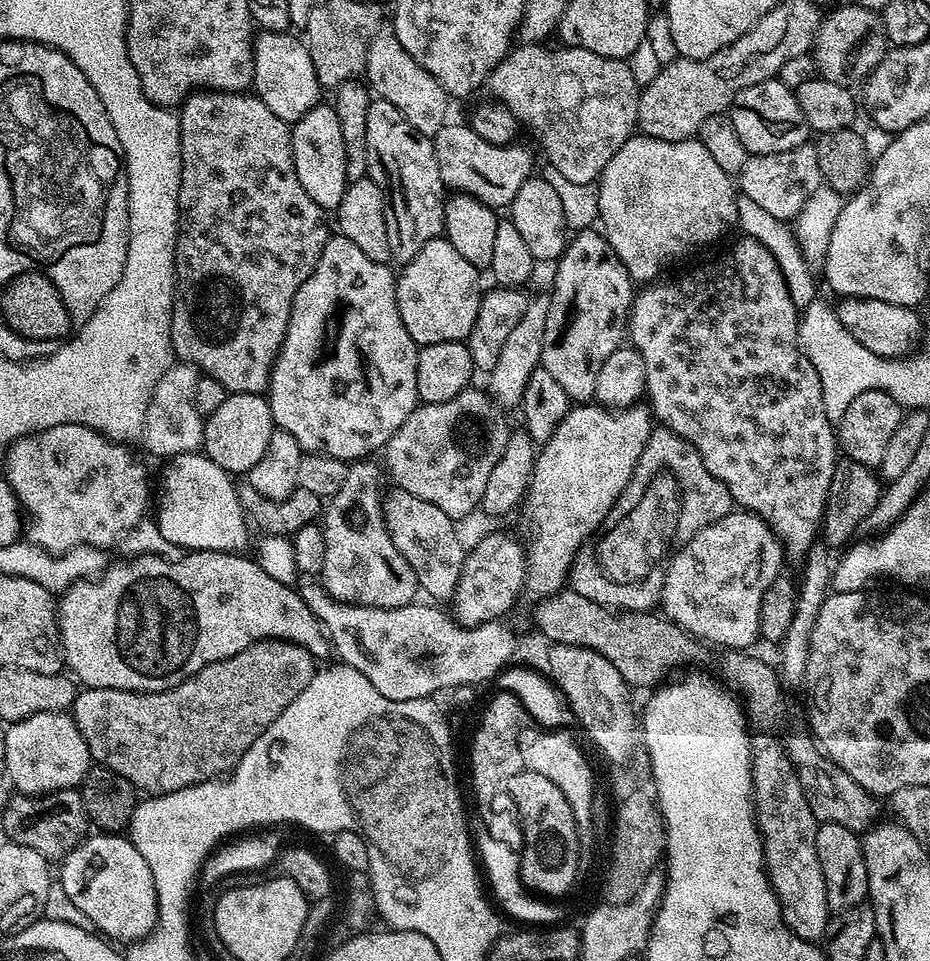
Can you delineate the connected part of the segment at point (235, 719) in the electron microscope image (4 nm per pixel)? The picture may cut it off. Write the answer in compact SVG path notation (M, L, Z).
M259 640L250 646L246 646L246 650L234 654L222 662L214 662L203 668L198 674L186 678L178 686L167 688L161 692L127 692L126 690L110 690L109 688L84 688L77 691L76 701L71 706L70 715L72 721L78 726L82 738L86 738L86 746L97 765L122 774L122 778L129 780L133 788L141 793L177 792L182 790L183 787L190 787L194 780L204 779L204 777L214 779L216 775L229 772L229 765L240 756L241 749L247 748L248 744L255 740L257 734L264 733L274 723L278 714L282 714L282 710L286 710L286 706L290 706L290 702L294 702L294 698L298 698L298 694L302 694L302 690L306 690L310 678L317 671L317 661L301 644L292 644L288 640Z

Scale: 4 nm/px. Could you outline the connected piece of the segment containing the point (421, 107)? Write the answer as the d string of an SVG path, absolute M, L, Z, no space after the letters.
M382 26L371 40L364 76L371 91L379 99L398 106L398 110L419 133L433 136L447 123L450 103L448 92L432 74L410 57L390 26Z

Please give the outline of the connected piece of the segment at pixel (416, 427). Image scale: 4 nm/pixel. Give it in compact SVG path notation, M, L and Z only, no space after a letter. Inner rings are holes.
M475 387L465 388L462 394L454 394L450 402L434 402L420 404L402 426L398 426L390 442L382 449L383 463L387 475L397 489L412 494L433 506L438 506L455 522L460 522L463 516L468 516L479 509L482 502L482 490L486 490L486 482L498 466L498 458L502 458L502 450L506 450L506 442L510 435L508 420L503 416L501 405L497 404L487 391L475 392Z

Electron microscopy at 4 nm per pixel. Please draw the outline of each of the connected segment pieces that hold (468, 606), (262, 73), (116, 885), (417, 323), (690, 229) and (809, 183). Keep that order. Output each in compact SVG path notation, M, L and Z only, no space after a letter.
M492 532L484 536L476 545L467 549L467 556L461 570L461 577L458 578L456 591L450 599L450 612L456 623L473 628L479 624L490 624L504 618L504 615L511 610L519 598L520 592L525 591L528 579L528 558L523 543L519 544L512 536L504 532Z
M261 31L252 41L254 54L254 74L252 88L254 94L278 118L294 122L306 114L316 104L321 103L322 89L318 74L314 74L314 62L310 62L308 46L299 35L292 36L291 31Z
M95 834L89 835L77 848L70 850L68 857L59 861L60 876L58 872L58 883L66 890L66 895L71 899L79 910L82 910L86 917L90 918L92 928L99 935L107 938L109 941L117 942L116 940L124 940L123 942L131 942L133 940L141 940L146 938L154 930L156 919L158 918L158 894L154 890L154 874L150 874L150 866L146 866L146 858L142 858L142 854L138 854L138 850L132 844L131 839L124 834Z
M447 238L431 240L414 254L412 260L403 265L404 268L396 276L396 305L398 314L402 314L402 326L406 326L406 334L417 344L437 344L438 342L467 341L470 330L474 326L474 318L478 318L478 306L482 295L480 288L481 273L454 246L450 246Z
M633 134L622 147L618 150L618 154L614 154L614 158L610 158L610 162L606 162L606 166L602 170L598 187L598 210L600 211L599 227L604 233L604 237L610 242L610 246L614 250L614 254L618 254L618 258L626 266L626 270L630 274L633 282L652 282L657 279L656 276L664 267L667 266L668 260L664 256L658 256L658 246L696 246L698 244L712 244L728 227L731 228L737 223L737 204L738 197L736 186L731 175L726 170L722 170L722 166L718 166L718 162L714 162L714 157L706 151L706 146L702 146L702 142L698 138L689 138L687 140L663 140L662 138L650 138L643 134Z
M815 143L794 146L794 150L782 150L778 154L749 155L738 173L739 191L761 205L774 218L785 222L795 221L807 200L822 187L818 170L818 154Z

